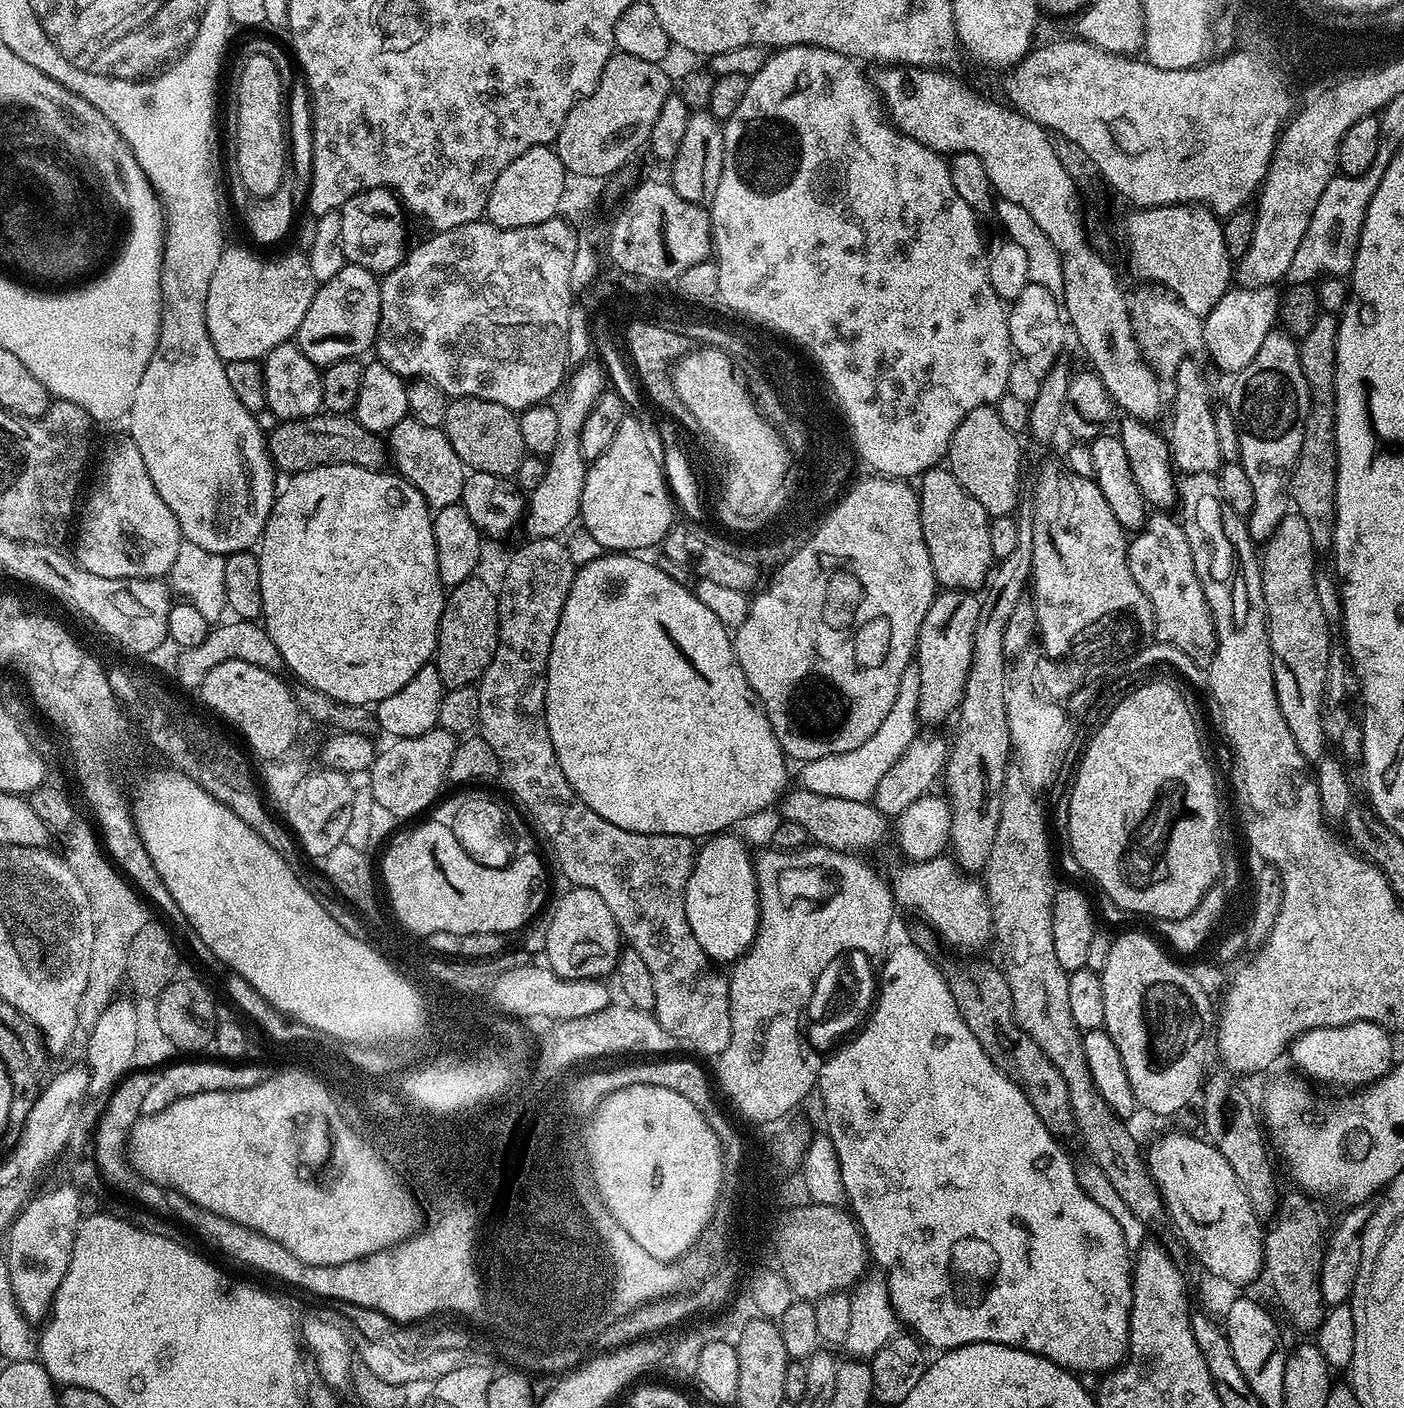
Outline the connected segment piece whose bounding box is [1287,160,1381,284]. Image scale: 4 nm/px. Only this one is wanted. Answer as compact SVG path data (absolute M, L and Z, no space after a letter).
M1376 161L1371 162L1370 170L1358 176L1333 175L1322 197L1311 215L1310 226L1306 226L1306 234L1298 246L1298 254L1294 254L1294 262L1290 262L1287 279L1293 284L1307 284L1325 275L1347 275L1356 257L1357 242L1360 240L1361 228L1364 225L1365 210L1372 201L1375 190L1381 181L1376 173Z

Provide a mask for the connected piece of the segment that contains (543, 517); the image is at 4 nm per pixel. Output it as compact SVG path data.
M585 362L579 365L567 377L566 391L563 393L564 408L561 407L558 411L558 442L554 444L552 455L546 460L548 473L527 497L526 511L522 517L522 528L528 531L527 535L531 539L559 537L577 523L580 515L582 486L588 473L580 445L582 425L586 422L586 414L590 414L594 402L598 402L600 395L606 391L606 373L599 363L592 363Z

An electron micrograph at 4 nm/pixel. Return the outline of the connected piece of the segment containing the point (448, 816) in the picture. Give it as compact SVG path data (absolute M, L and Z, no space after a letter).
M452 796L449 800L441 799L431 809L430 815L423 821L428 828L444 828L452 840L456 840L456 848L476 864L476 868L488 868L488 872L508 872L508 868L516 868L520 864L520 854L516 849L516 840L512 837L512 828L504 817L504 812L492 800L484 796Z

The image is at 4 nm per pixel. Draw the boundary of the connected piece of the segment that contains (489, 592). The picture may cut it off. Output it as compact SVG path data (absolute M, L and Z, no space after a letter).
M463 580L447 593L436 639L434 663L438 674L442 674L445 689L467 688L475 685L481 674L490 666L494 650L500 637L497 589L484 580Z

